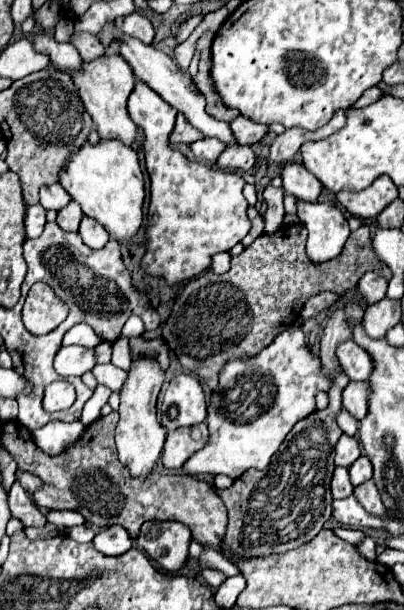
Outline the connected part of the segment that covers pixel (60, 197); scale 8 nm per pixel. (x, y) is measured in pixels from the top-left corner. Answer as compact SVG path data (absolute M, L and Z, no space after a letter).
M50 184L50 186L42 186L40 190L40 204L46 210L60 210L70 202L70 194L66 194L66 190L60 184Z

